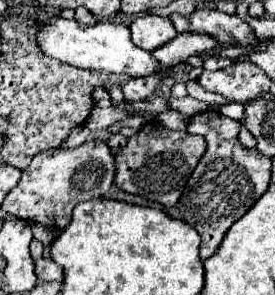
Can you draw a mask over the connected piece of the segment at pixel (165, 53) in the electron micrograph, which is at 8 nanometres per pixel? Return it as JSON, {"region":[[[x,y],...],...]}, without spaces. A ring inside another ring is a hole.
{"region":[[[180,33],[180,35],[176,35],[172,41],[168,41],[164,47],[160,47],[158,51],[154,51],[152,55],[154,55],[160,63],[164,63],[166,67],[176,67],[178,63],[186,61],[188,57],[210,55],[210,53],[218,51],[220,47],[228,47],[228,45],[216,43],[216,39],[212,39],[212,35]]]}

